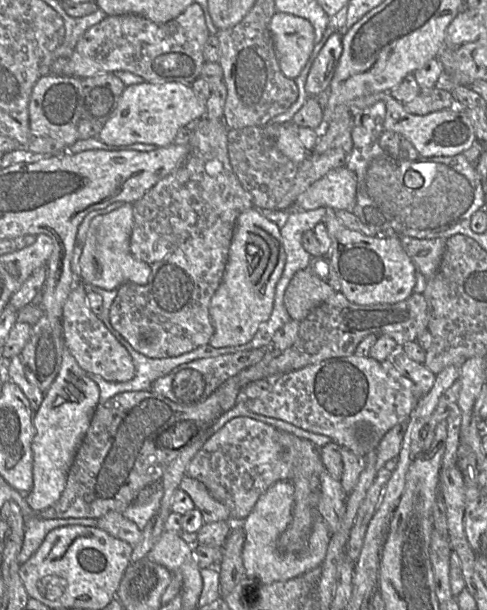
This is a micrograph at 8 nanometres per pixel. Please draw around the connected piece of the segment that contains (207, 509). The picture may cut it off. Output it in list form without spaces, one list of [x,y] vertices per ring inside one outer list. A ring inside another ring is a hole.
[[[186,474],[182,478],[179,488],[190,496],[195,508],[200,510],[205,524],[230,519],[228,508],[214,499],[202,482]]]

